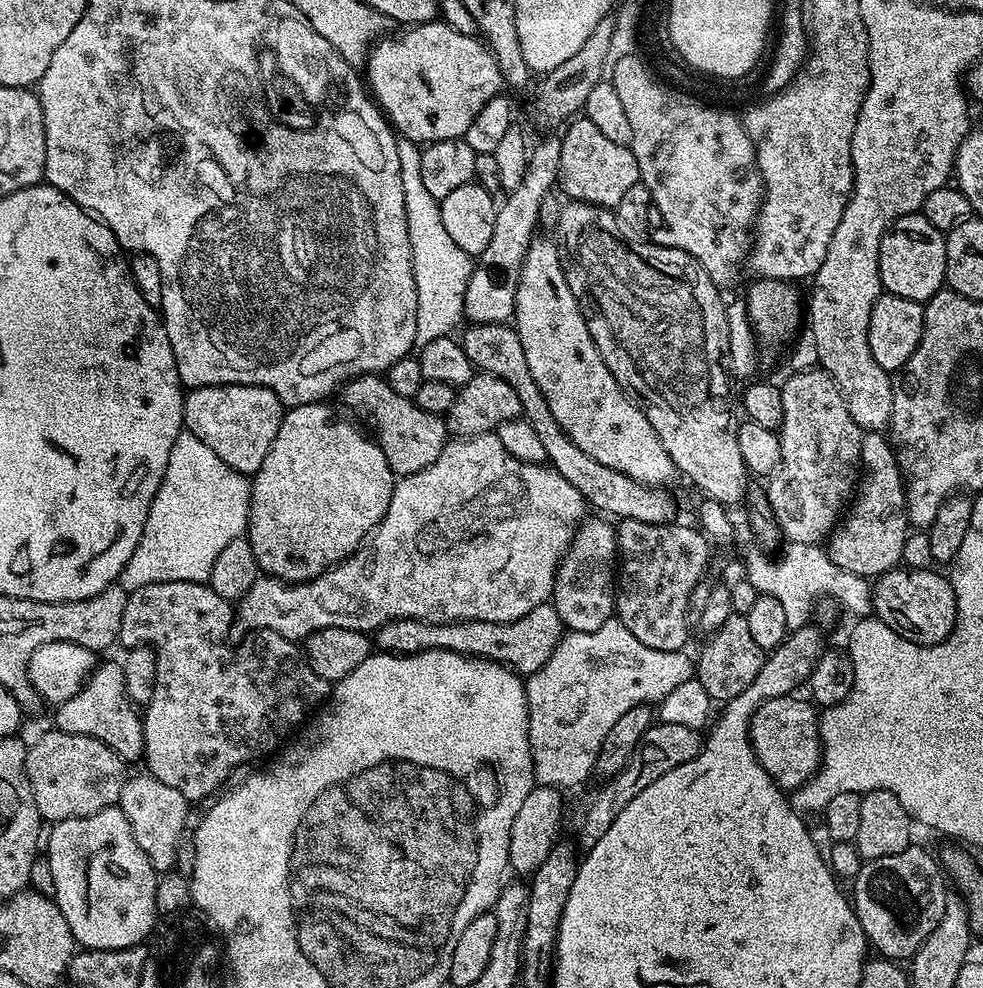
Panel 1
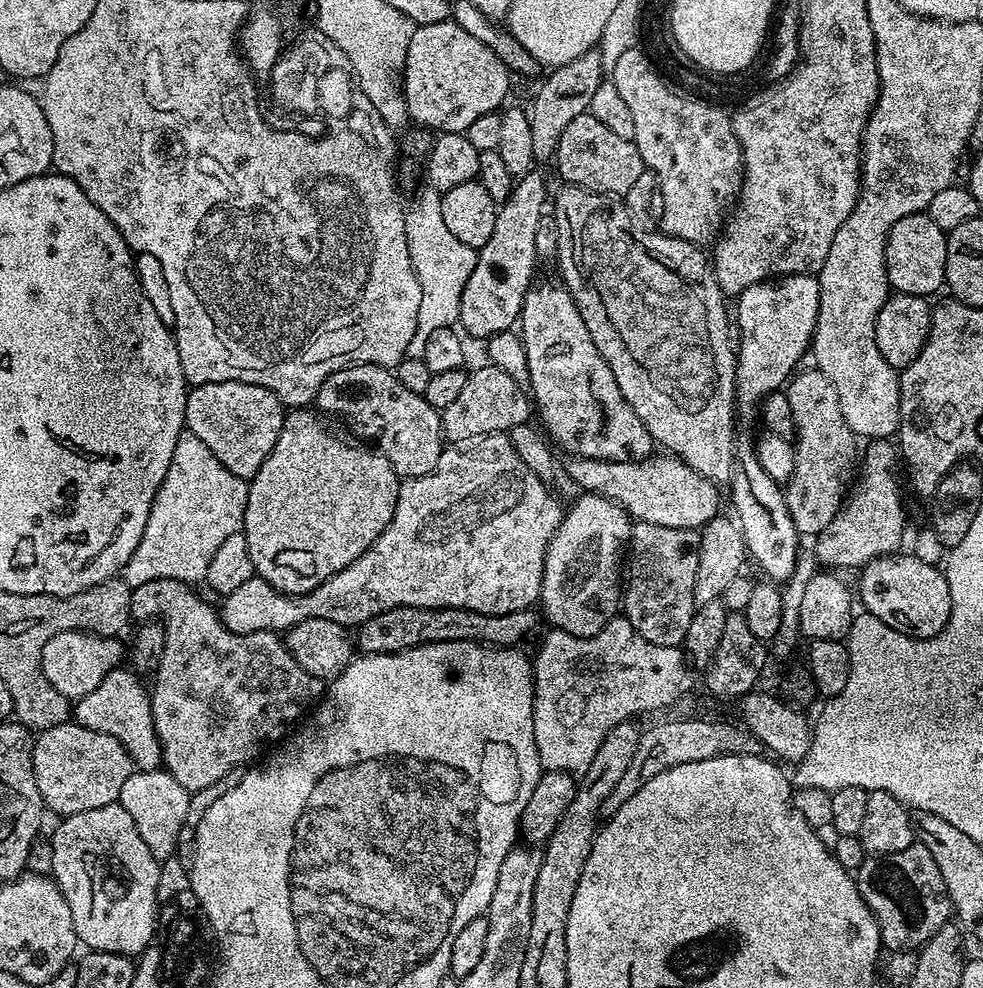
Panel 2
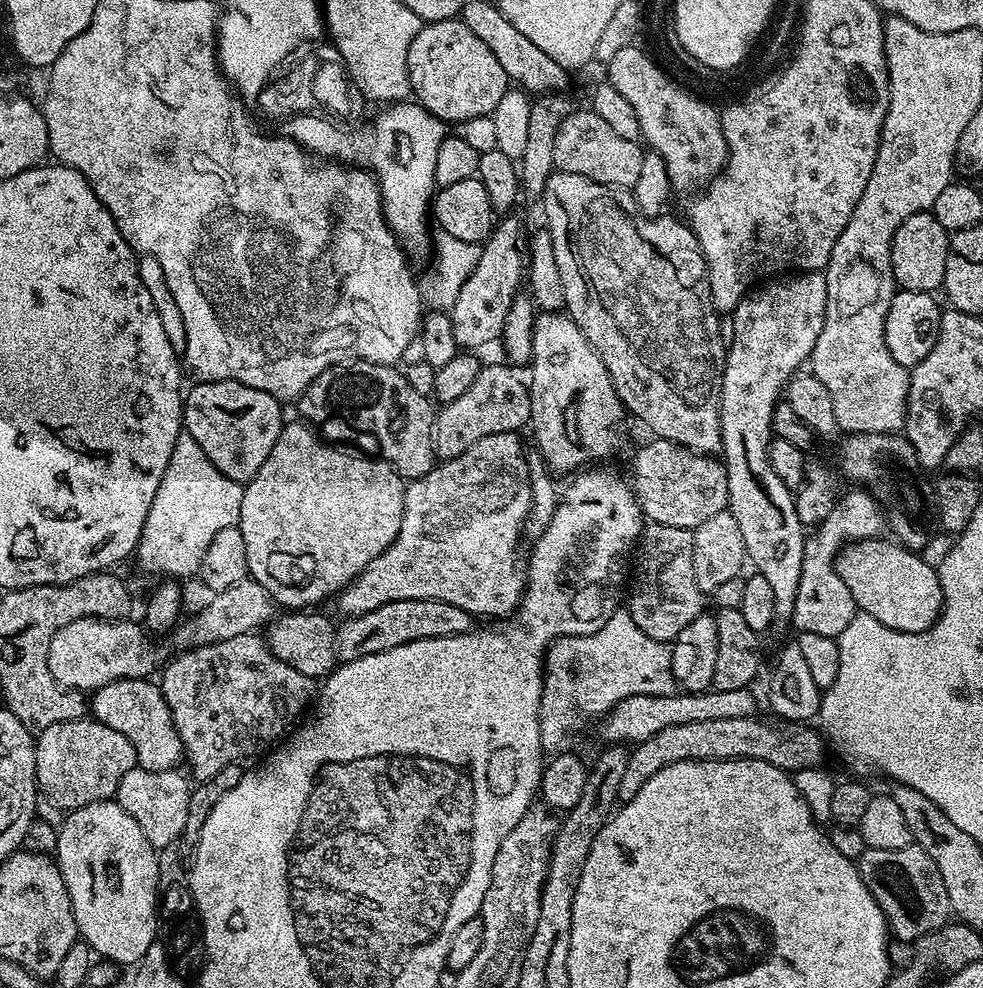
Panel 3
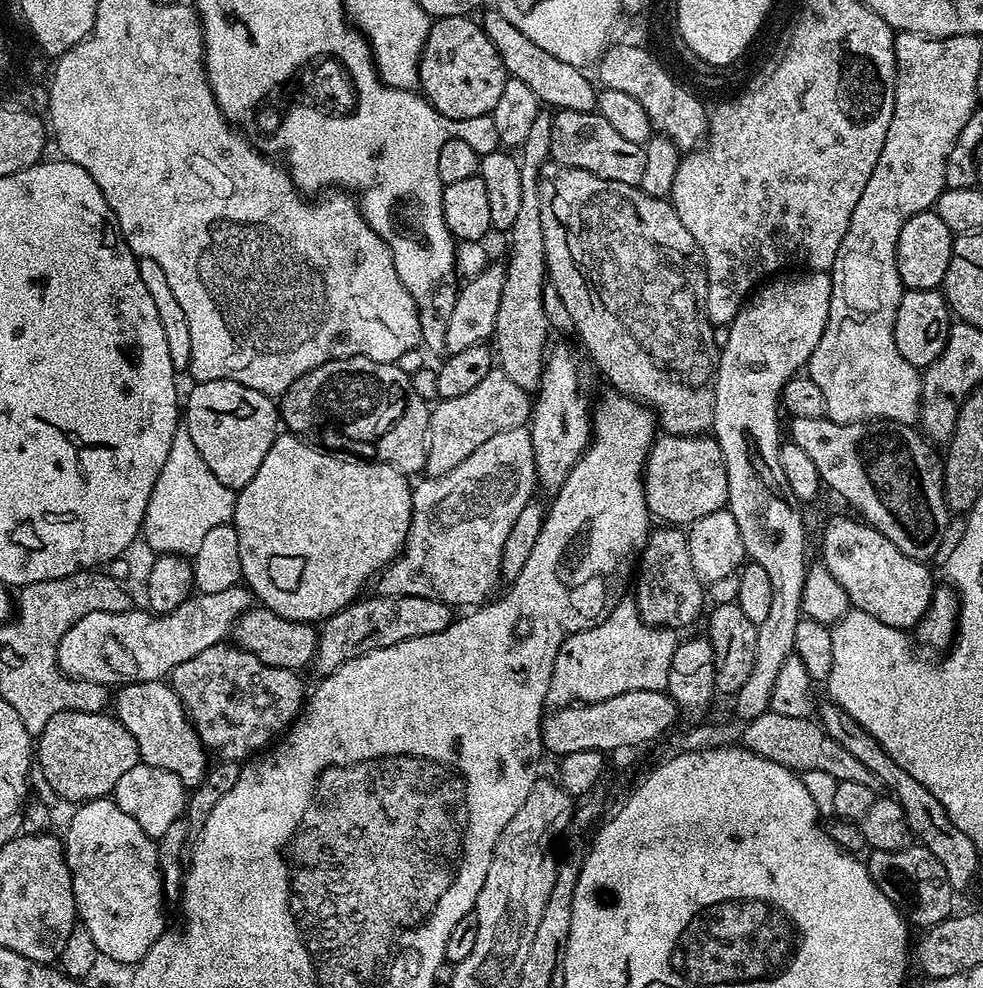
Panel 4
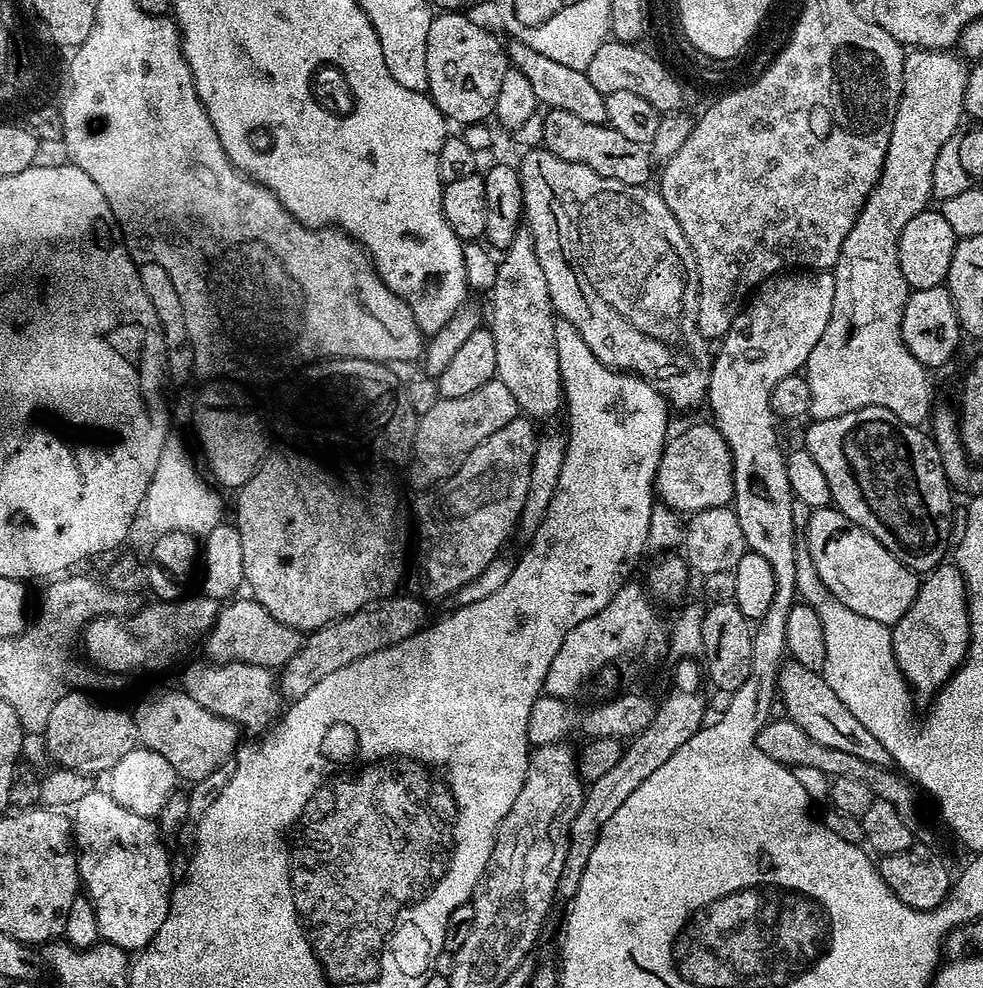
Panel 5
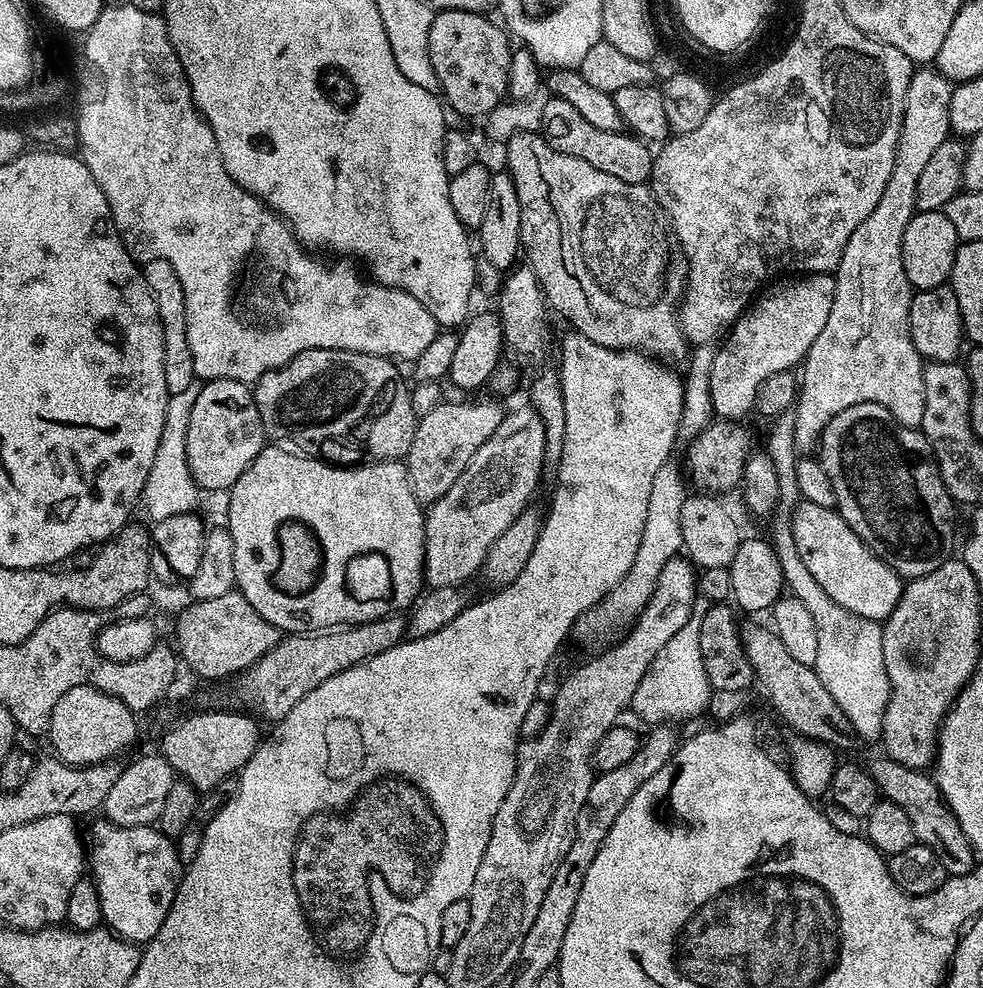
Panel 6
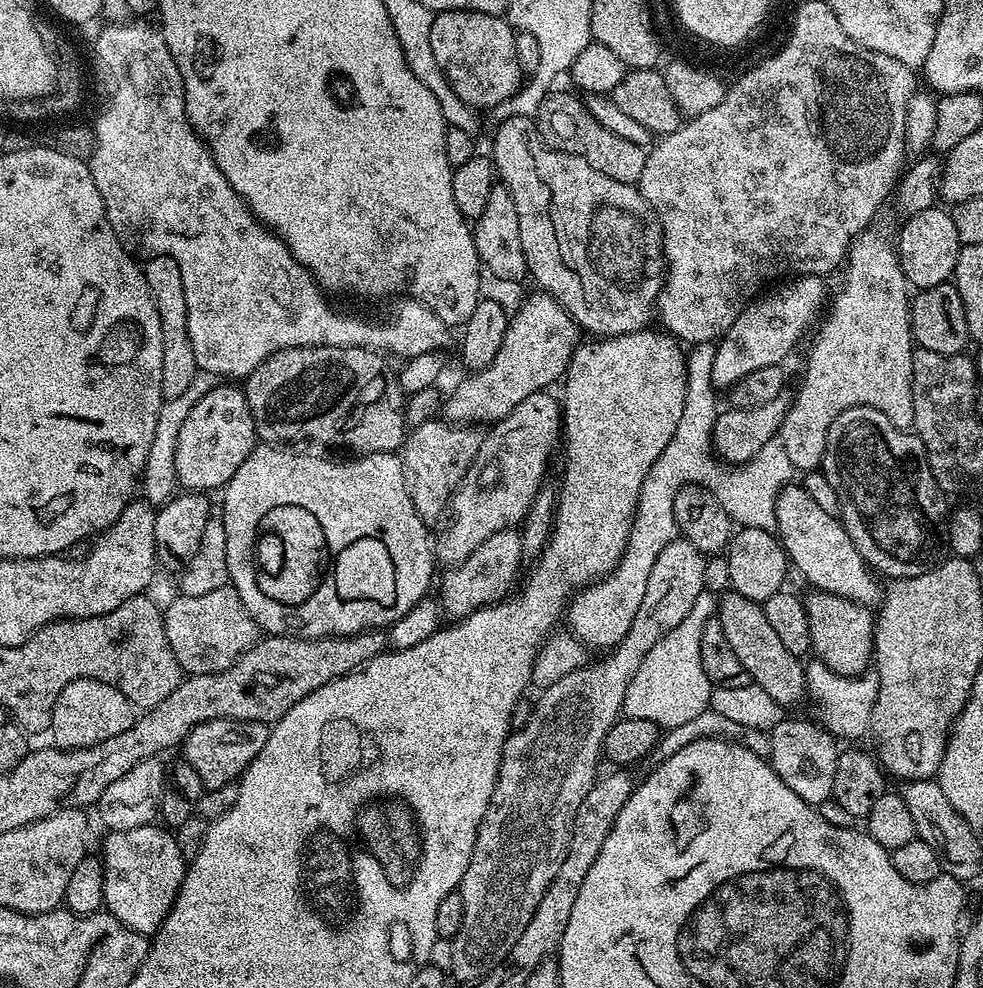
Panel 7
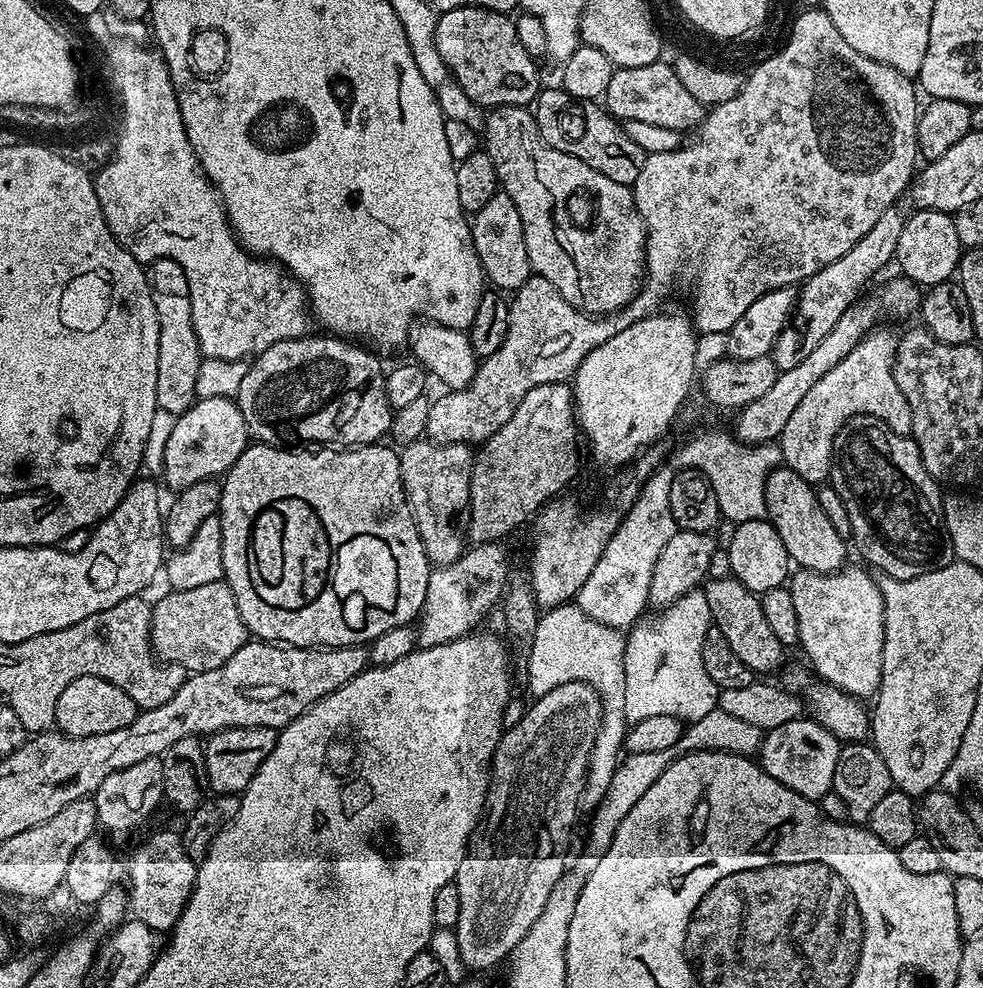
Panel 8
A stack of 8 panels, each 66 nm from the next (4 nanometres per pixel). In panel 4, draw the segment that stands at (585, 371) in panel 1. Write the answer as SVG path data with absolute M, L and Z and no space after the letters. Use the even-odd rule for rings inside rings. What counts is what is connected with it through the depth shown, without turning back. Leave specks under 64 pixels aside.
M560 344L549 351L544 362L544 373L540 379L540 386L534 396L534 403L530 413L530 427L528 433L534 446L534 466L536 467L536 482L542 489L543 495L551 498L560 493L562 482L574 470L578 458L588 448L590 439L590 404L584 401L584 384L580 381L580 368L572 357L572 352L566 345Z

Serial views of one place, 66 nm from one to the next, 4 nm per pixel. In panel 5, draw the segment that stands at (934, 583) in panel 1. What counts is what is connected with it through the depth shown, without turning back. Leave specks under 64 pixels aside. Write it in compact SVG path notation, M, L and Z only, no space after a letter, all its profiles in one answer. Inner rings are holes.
M834 506L818 508L807 513L808 525L803 525L802 538L808 543L810 558L814 558L814 576L825 584L842 606L850 606L854 614L874 618L874 622L893 625L910 610L920 589L921 577L907 568L874 534L866 534L862 526L850 522Z

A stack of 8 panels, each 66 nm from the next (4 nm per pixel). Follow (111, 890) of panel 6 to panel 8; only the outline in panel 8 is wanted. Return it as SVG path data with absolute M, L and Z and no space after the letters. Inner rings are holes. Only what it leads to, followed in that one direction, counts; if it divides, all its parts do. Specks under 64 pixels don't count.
M179 831L156 832L146 837L128 860L126 895L131 915L155 932L171 933L194 890L196 866L197 861L186 854Z

